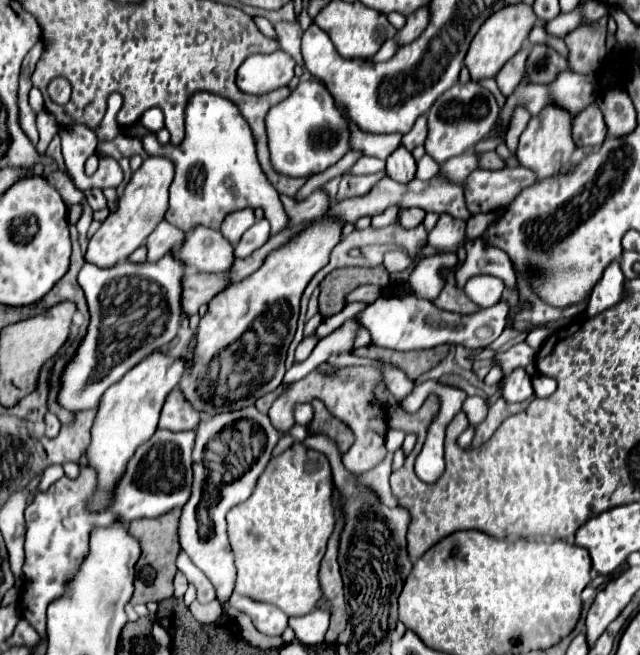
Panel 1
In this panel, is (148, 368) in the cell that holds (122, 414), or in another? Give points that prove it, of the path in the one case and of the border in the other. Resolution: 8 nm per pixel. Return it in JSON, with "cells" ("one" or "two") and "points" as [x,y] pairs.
{"cells":"one","points":[[150,378]]}

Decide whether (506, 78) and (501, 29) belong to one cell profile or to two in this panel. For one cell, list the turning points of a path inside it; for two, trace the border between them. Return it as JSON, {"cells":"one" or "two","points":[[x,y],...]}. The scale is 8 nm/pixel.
{"cells":"two","points":[[495,78],[496,74],[504,67],[504,64],[508,62],[508,60],[511,60],[521,49],[526,47]]}

